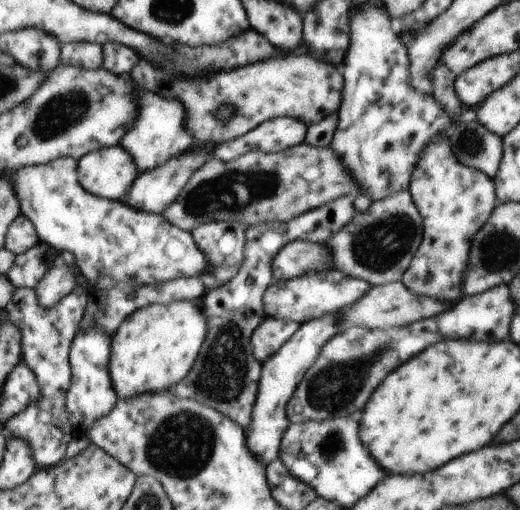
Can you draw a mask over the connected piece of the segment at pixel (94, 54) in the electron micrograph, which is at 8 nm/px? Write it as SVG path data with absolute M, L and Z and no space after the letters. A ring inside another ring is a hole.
M78 41L62 45L60 64L97 69L103 66L103 48L98 43Z

